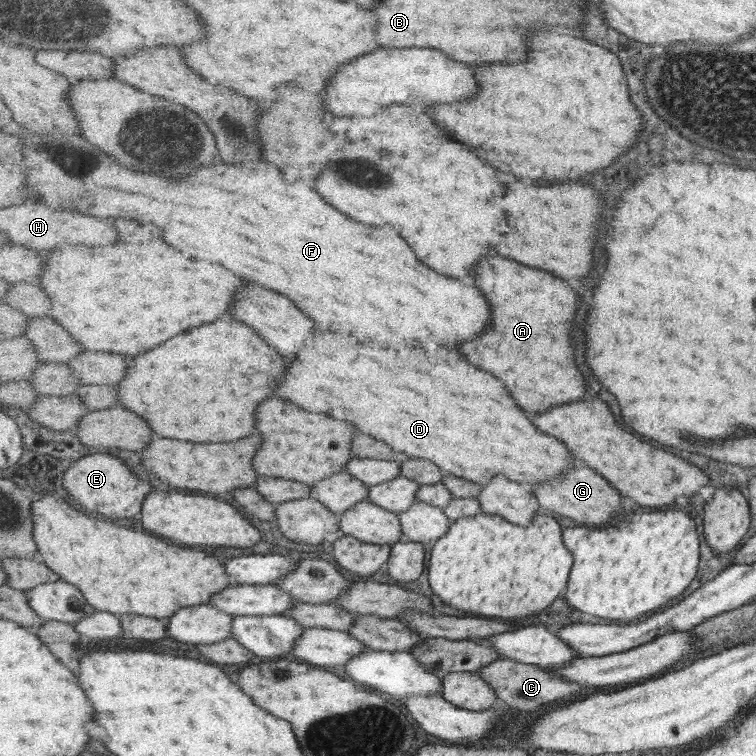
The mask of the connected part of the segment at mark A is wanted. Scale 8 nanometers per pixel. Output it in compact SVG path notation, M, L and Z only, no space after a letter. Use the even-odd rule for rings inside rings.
M503 256L481 260L475 266L475 280L487 300L491 300L495 316L483 336L459 344L467 360L499 376L527 412L543 412L555 404L581 400L585 396L585 378L571 340L579 294L561 278Z

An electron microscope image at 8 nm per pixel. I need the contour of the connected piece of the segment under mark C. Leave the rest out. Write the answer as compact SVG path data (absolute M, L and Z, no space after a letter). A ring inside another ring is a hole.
M507 658L493 661L487 667L480 669L479 673L497 691L500 704L511 709L537 712L537 710L543 710L547 704L553 704L559 700L571 700L571 698L575 700L575 696L589 692L589 688L597 688L563 679L553 671L545 670L535 664L522 664Z

